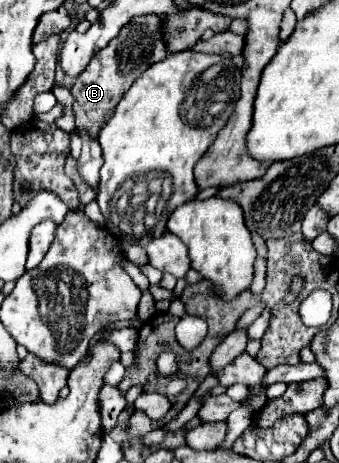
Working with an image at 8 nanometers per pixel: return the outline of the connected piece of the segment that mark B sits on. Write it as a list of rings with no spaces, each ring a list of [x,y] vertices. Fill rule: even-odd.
[[[138,16],[130,24],[126,24],[120,34],[110,40],[106,48],[94,54],[88,68],[76,78],[72,86],[74,96],[74,116],[76,116],[76,130],[86,130],[90,138],[98,138],[100,128],[108,120],[114,106],[120,102],[124,92],[132,86],[132,82],[152,64],[166,58],[166,46],[160,38],[162,16]]]

